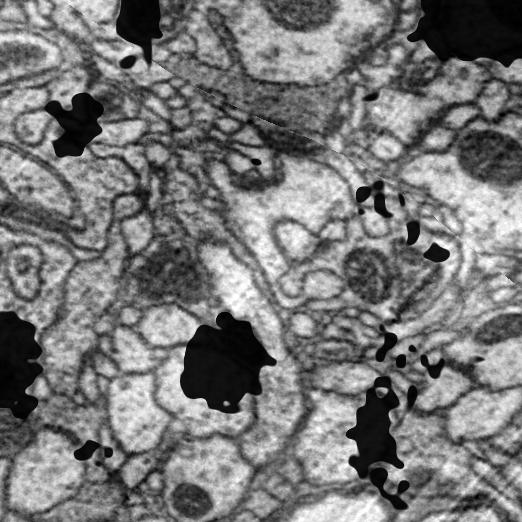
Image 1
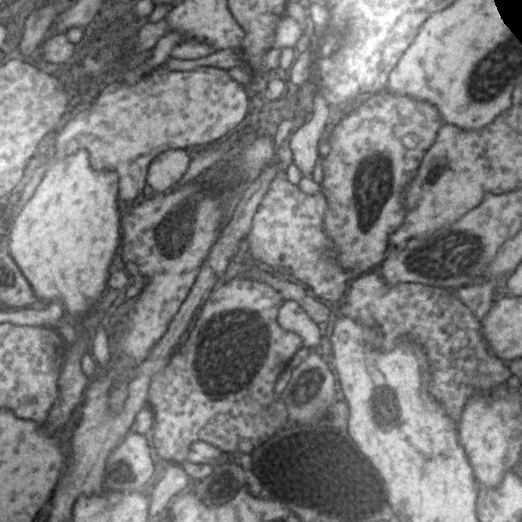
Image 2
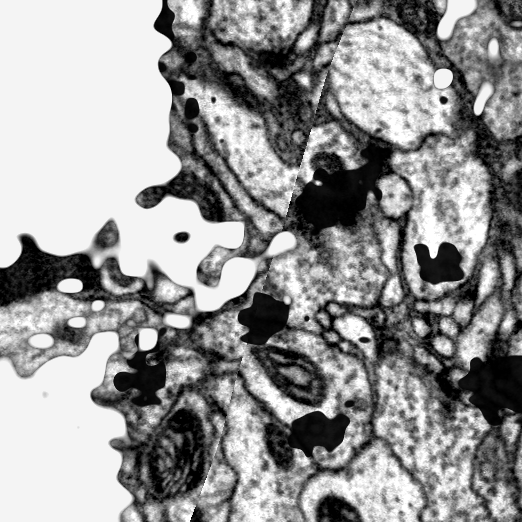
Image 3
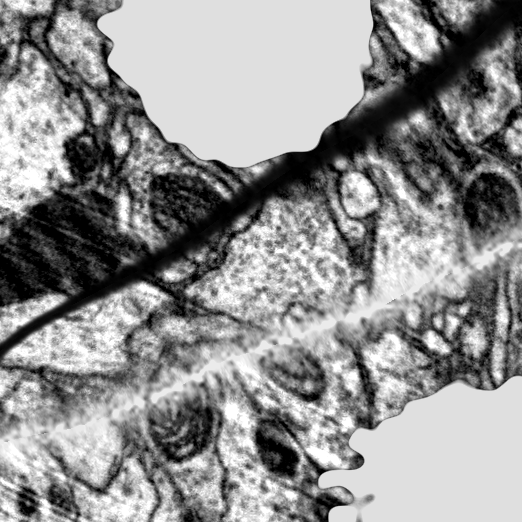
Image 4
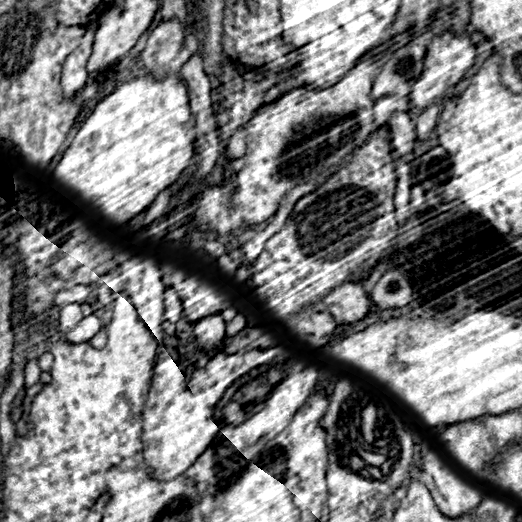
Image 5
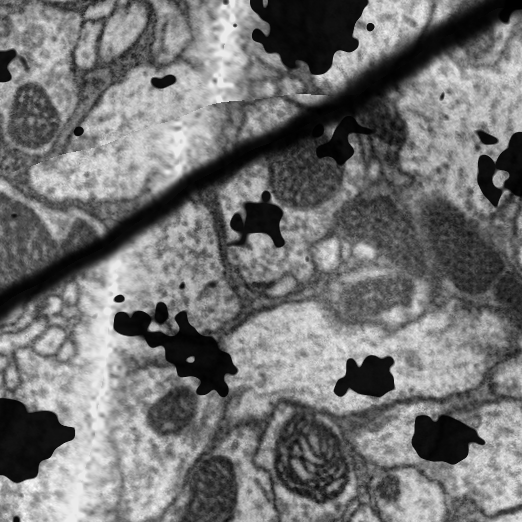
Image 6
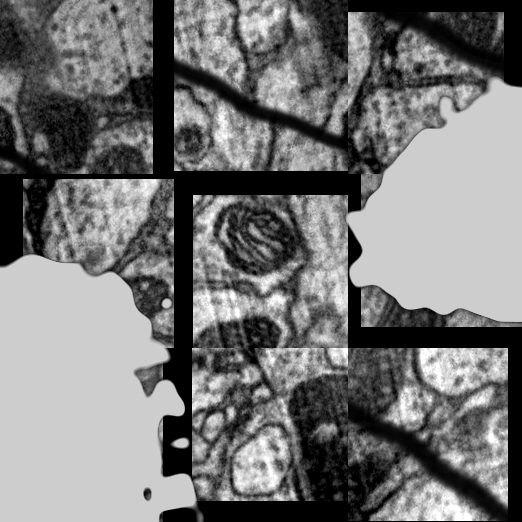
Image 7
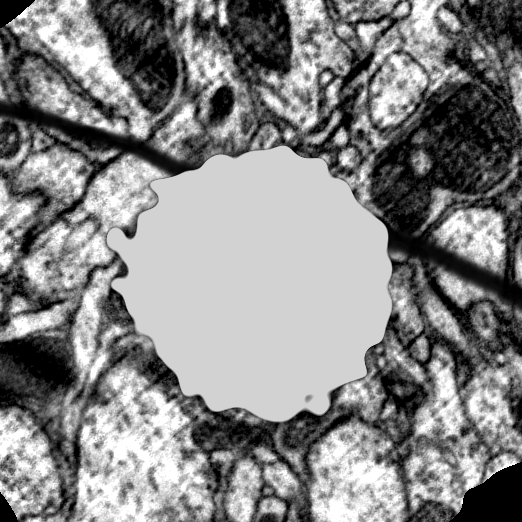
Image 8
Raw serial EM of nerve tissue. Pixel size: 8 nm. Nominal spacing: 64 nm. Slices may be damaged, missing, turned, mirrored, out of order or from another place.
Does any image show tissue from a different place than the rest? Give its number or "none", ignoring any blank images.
1

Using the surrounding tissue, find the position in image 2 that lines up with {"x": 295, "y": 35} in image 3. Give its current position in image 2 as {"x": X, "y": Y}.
{"x": 21, "y": 328}

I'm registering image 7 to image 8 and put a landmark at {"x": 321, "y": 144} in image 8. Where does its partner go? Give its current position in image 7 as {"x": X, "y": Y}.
{"x": 238, "y": 382}

